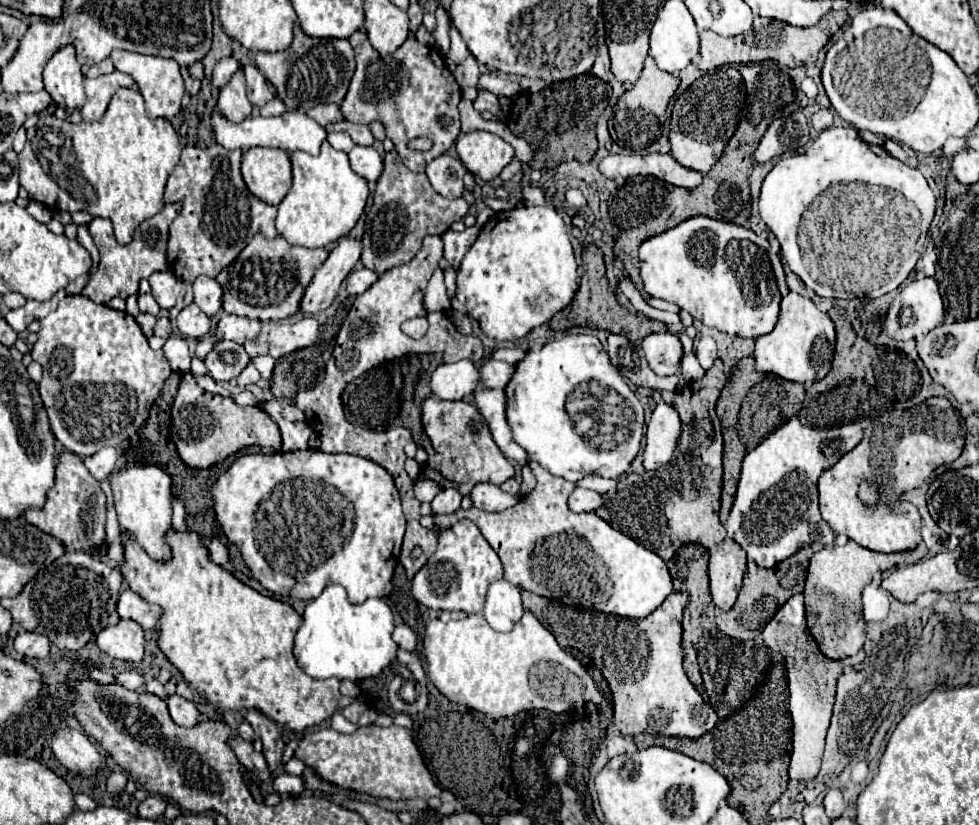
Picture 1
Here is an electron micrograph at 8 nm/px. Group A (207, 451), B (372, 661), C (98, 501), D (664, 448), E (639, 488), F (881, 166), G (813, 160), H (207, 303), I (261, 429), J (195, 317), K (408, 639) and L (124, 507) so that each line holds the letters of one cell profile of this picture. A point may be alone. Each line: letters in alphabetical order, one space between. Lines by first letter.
A I
B
C
D
E
F G
H
J
K
L

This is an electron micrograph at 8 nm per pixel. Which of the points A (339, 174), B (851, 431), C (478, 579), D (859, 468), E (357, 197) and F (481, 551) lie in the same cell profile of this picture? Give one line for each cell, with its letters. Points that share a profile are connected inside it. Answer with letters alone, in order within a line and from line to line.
A E
B
C F
D

